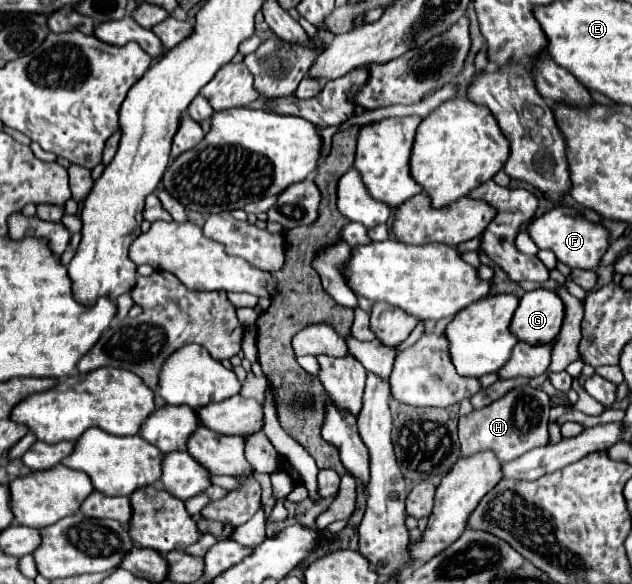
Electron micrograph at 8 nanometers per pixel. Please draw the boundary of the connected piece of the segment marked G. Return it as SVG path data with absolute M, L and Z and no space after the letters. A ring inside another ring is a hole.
M536 289L524 293L512 317L510 333L528 345L550 343L562 325L564 305L554 291Z

